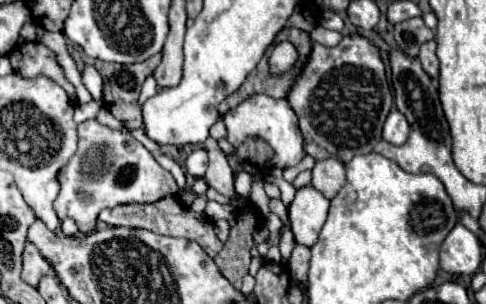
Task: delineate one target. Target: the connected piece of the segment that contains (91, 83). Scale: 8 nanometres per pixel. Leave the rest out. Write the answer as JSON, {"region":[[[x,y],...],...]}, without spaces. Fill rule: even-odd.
{"region":[[[87,64],[81,72],[81,80],[83,80],[83,86],[89,90],[89,94],[97,102],[103,102],[103,80],[101,80],[101,74],[95,70],[95,66]]]}

